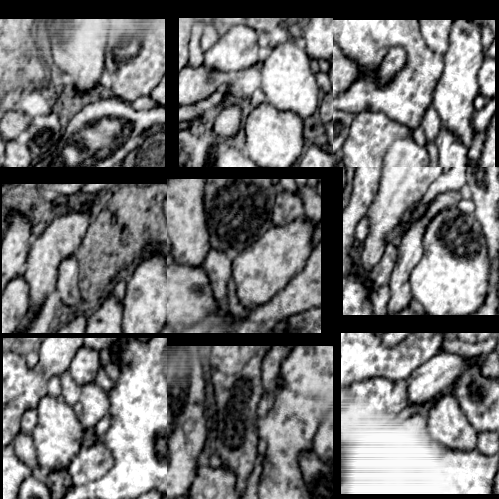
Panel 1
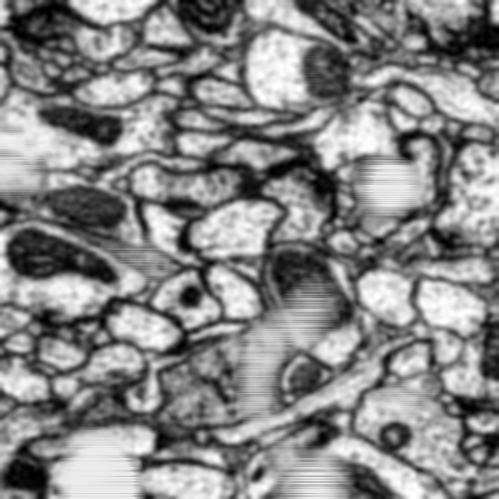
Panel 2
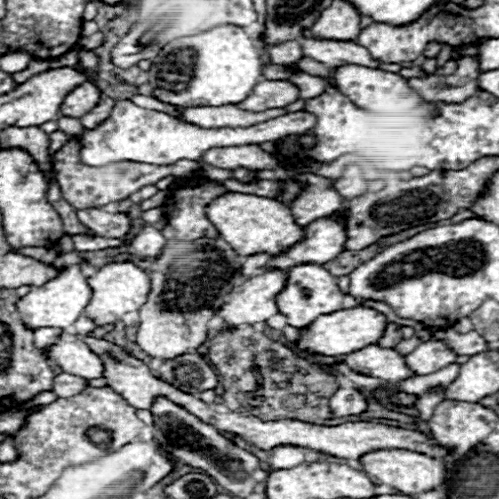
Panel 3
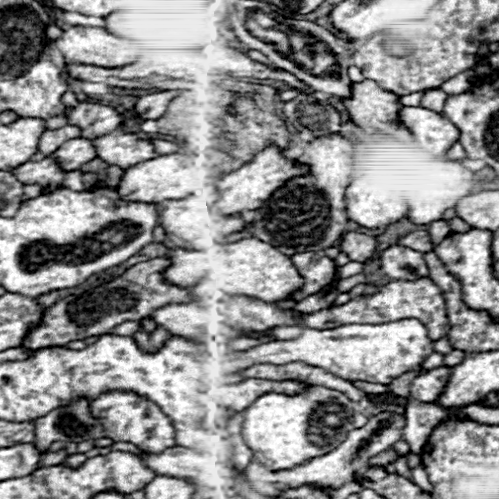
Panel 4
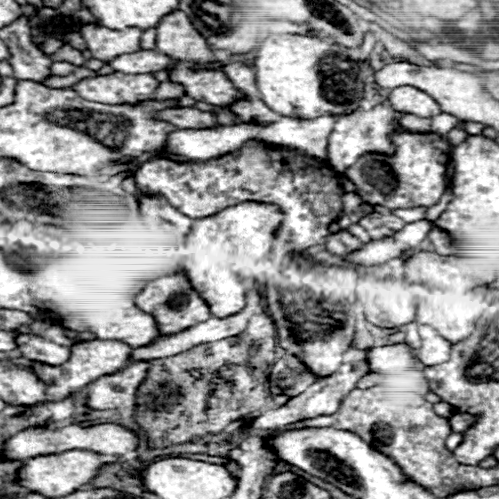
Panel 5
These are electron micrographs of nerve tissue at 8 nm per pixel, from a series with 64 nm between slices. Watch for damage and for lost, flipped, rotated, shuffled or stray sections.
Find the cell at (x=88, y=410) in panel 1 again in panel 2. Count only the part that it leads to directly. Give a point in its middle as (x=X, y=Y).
(x=23, y=343)

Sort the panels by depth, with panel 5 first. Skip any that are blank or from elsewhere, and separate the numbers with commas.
5, 2, 3, 4, 1

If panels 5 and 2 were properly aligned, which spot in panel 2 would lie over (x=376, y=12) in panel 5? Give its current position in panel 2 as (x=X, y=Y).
(x=367, y=11)

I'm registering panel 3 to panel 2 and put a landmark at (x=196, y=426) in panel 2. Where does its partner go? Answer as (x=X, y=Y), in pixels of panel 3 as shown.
(x=302, y=426)

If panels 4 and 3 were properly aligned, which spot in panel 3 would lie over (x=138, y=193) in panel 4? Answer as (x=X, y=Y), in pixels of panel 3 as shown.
(x=358, y=319)

